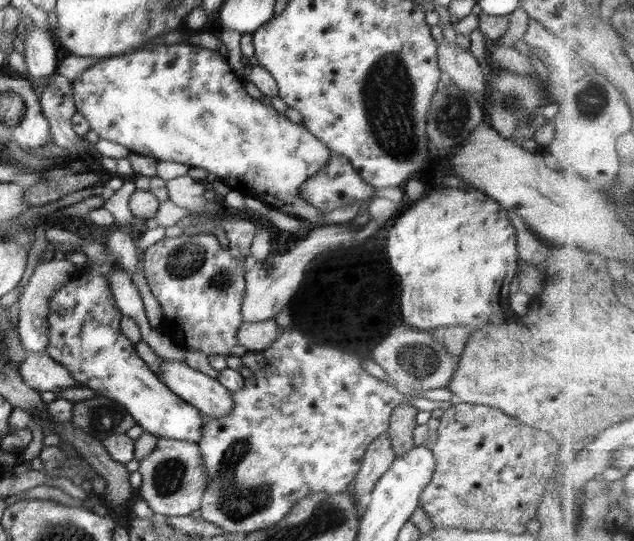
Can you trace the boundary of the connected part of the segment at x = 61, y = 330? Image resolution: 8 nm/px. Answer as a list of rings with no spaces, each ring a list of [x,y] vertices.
[[[80,270],[75,272],[75,277],[68,283],[61,285],[50,296],[48,302],[48,322],[46,354],[61,366],[67,367],[71,377],[81,387],[89,387],[99,396],[109,397],[125,407],[131,418],[143,428],[143,432],[157,437],[183,440],[188,442],[199,442],[201,440],[202,428],[205,423],[197,408],[183,401],[175,395],[162,379],[151,371],[145,361],[137,354],[137,347],[125,335],[121,333],[121,311],[116,307],[112,290],[105,278],[87,278]]]

